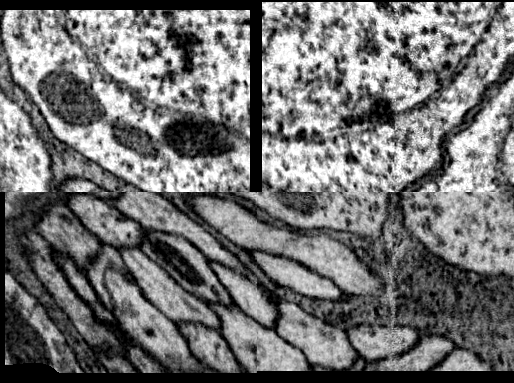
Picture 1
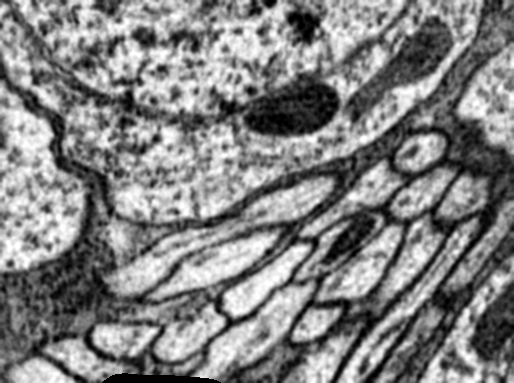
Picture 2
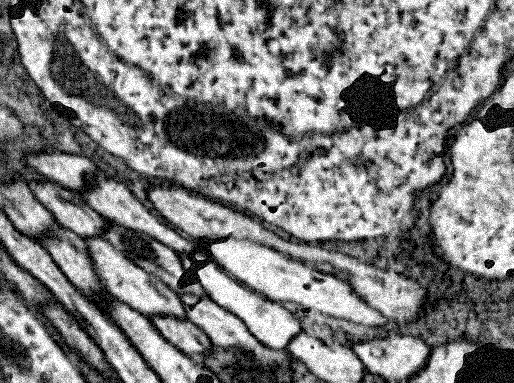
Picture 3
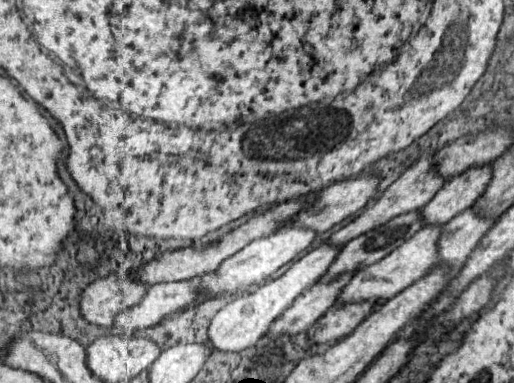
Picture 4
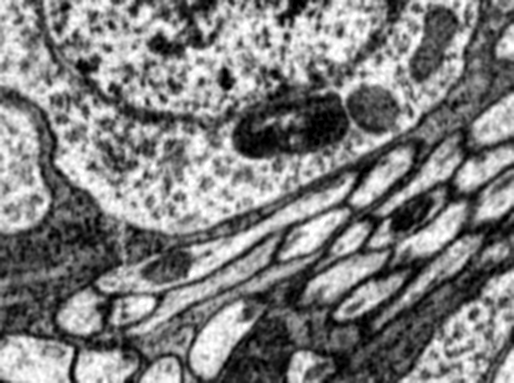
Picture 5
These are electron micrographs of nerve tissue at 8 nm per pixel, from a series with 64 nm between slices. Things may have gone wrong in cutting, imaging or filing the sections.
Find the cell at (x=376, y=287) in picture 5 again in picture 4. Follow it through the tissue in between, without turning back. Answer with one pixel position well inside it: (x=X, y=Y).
(x=335, y=327)

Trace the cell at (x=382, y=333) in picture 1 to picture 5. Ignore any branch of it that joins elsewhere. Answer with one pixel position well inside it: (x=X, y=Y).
(x=97, y=368)

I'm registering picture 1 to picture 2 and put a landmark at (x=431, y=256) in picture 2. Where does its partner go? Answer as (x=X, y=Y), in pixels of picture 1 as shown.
(x=88, y=272)

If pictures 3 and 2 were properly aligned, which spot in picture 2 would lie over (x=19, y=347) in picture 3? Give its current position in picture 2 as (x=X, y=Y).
(x=492, y=315)

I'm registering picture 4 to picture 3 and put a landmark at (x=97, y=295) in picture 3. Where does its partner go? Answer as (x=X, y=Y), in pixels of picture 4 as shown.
(x=419, y=293)

